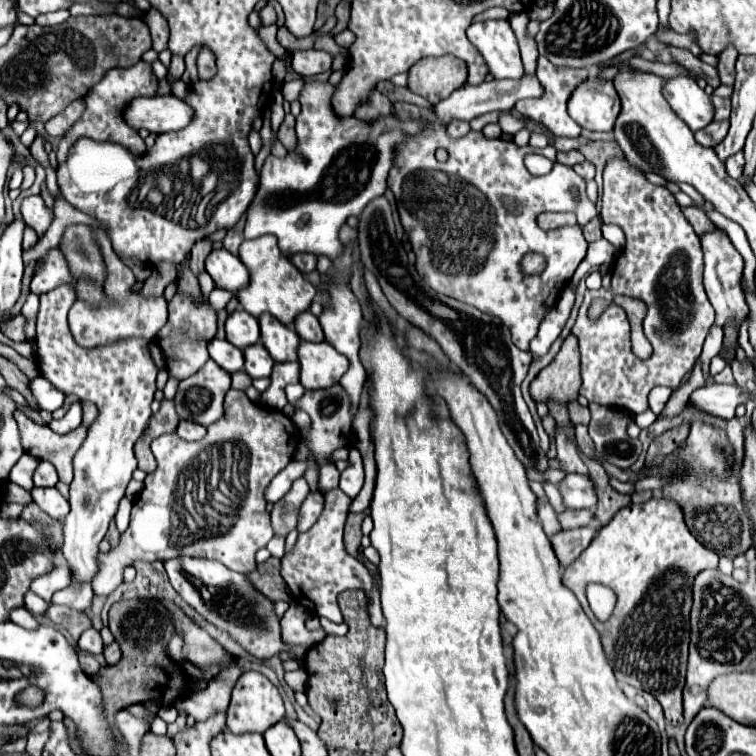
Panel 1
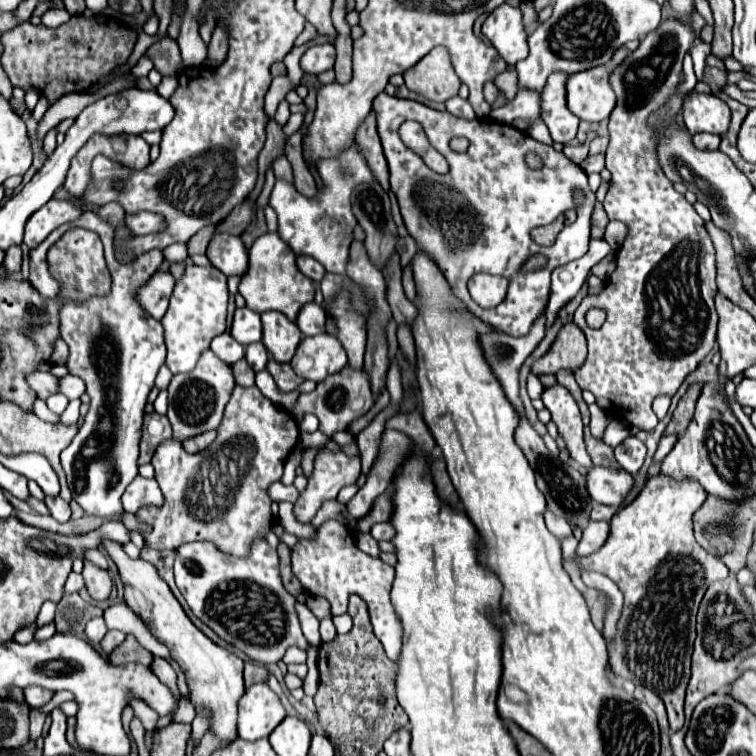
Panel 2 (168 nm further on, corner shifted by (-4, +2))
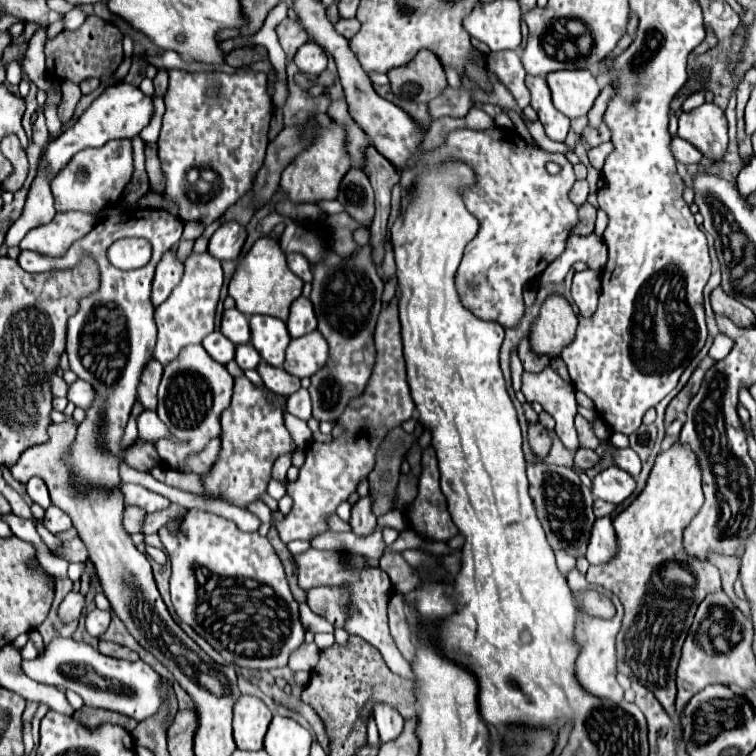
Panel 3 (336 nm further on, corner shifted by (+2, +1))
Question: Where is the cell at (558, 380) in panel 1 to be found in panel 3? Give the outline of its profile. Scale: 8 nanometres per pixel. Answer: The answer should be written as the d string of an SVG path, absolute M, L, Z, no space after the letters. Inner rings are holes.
M557 292L549 294L543 302L539 316L531 324L531 348L539 354L555 358L569 340L573 340L577 328L577 316L569 300Z

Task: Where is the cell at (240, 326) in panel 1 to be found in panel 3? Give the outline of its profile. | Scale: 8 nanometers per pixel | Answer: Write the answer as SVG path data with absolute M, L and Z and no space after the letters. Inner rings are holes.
M237 308L225 310L221 316L221 332L233 342L233 344L247 344L251 340L251 328L249 318L241 314Z

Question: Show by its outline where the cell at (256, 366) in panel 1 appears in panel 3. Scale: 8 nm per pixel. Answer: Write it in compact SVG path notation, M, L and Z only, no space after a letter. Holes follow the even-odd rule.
M241 344L235 350L235 362L239 364L241 370L249 370L249 368L257 368L259 364L259 354L251 344Z

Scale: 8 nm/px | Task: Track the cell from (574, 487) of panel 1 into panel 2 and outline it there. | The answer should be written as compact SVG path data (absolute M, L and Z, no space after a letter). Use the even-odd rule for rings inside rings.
M591 467L587 473L587 493L593 501L603 505L619 507L631 487L633 477L623 469Z

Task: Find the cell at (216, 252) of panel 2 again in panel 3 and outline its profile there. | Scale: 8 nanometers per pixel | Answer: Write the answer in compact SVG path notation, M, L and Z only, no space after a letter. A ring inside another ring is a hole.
M235 220L223 222L215 234L209 240L209 254L217 260L235 260L245 244L247 232L245 226L241 226Z

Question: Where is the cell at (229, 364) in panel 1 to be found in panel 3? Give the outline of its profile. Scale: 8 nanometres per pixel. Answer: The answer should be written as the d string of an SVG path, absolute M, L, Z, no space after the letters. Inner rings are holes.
M219 330L211 332L209 336L205 336L203 340L203 348L209 352L209 356L213 360L217 360L219 364L227 364L235 358L235 346L231 340L227 340Z

